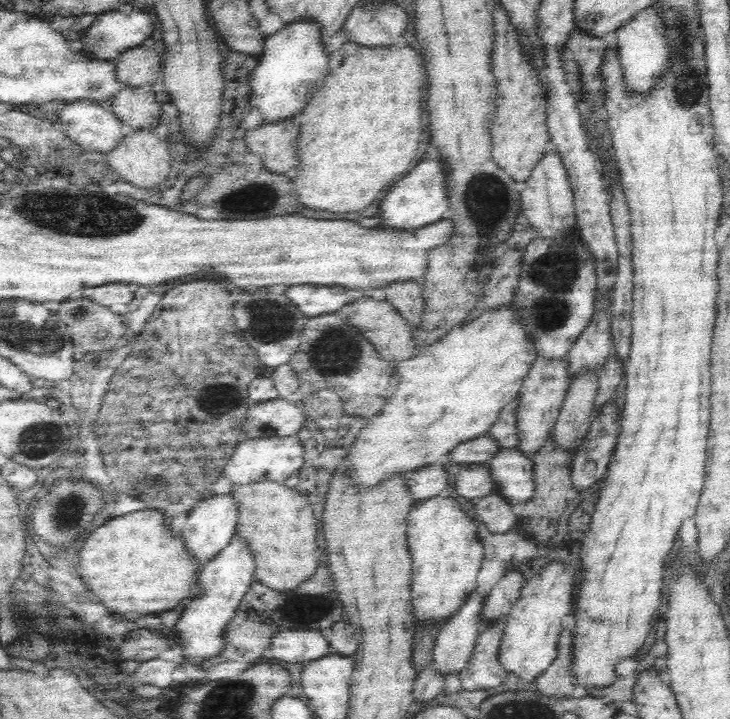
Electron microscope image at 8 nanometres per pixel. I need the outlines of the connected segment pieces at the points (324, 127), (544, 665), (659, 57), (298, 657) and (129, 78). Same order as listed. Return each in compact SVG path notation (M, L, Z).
M346 42L339 51L334 51L329 56L328 76L324 80L324 84L320 86L320 90L313 93L306 101L303 111L298 116L300 134L298 134L298 150L296 150L296 176L291 178L292 194L296 196L296 200L306 206L306 208L314 208L314 210L324 210L324 212L332 212L332 214L340 214L340 212L360 212L360 210L368 210L371 212L374 208L368 208L370 204L376 204L378 196L382 192L386 192L394 182L398 182L404 172L408 174L410 170L410 162L418 150L418 142L420 142L420 115L424 111L424 104L420 99L420 88L422 88L422 78L424 78L424 68L422 68L422 58L420 52L416 54L408 45L404 46L374 46L374 48L366 48L353 42Z
M549 562L524 582L519 599L504 620L499 663L506 668L509 677L516 677L523 685L534 683L554 662L562 618L574 614L578 576L568 572L564 563Z
M656 5L644 7L630 20L619 26L615 33L619 65L623 68L622 74L625 90L635 94L635 96L644 96L644 94L648 94L656 86L660 76L674 62L674 57L670 53L670 45L664 39L666 27L662 23L662 13L658 11Z
M280 630L263 656L276 662L307 664L327 655L329 650L330 645L320 631Z
M136 46L116 58L116 79L123 86L140 88L158 82L163 67L163 57L154 49Z

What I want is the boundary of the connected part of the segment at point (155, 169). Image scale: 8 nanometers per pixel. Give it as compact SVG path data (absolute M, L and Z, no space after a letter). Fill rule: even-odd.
M147 129L126 135L122 143L107 155L109 167L115 174L136 188L154 188L162 184L171 171L172 156L169 143L157 138L154 131L155 129Z

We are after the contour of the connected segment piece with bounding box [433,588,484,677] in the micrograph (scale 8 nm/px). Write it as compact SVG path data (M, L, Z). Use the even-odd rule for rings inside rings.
M472 590L470 596L466 598L466 602L462 609L454 614L438 632L436 644L433 650L433 667L442 675L442 677L450 676L453 673L460 673L463 668L468 664L474 652L477 636L480 630L483 630L482 619L482 606L484 598L482 598L477 590Z

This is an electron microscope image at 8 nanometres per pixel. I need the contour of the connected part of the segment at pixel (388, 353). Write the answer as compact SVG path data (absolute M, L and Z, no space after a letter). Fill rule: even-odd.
M361 297L357 300L358 302L348 304L354 310L354 312L350 312L348 321L352 326L356 326L358 330L362 331L362 335L376 348L380 358L388 360L388 362L404 362L404 360L410 360L416 355L413 331L406 324L406 320L388 302L378 304L376 300L368 297Z

